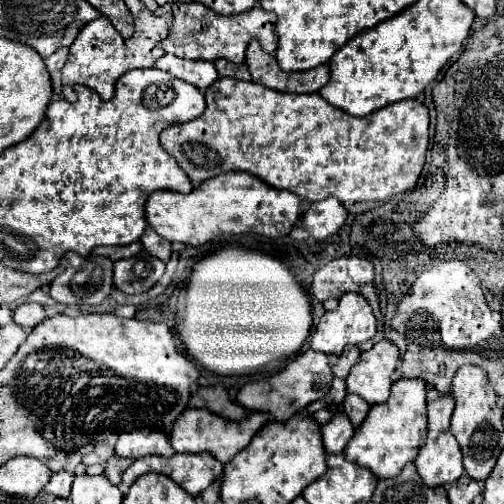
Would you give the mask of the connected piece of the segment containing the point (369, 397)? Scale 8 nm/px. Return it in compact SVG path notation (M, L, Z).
M378 341L372 349L360 353L360 361L350 369L346 379L348 393L360 395L366 403L382 403L390 395L392 373L400 359L400 351L392 341Z

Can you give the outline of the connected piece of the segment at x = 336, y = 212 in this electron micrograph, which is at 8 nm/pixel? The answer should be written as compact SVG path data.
M328 197L324 201L318 201L306 207L300 221L302 221L302 227L312 233L312 237L326 239L344 225L346 217L348 217L348 211L344 209L344 205L336 201L336 197Z

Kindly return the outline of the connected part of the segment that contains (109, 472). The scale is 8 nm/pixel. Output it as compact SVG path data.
M112 457L106 461L106 471L104 475L114 483L120 485L122 481L122 473L132 465L132 459L124 459L124 457Z

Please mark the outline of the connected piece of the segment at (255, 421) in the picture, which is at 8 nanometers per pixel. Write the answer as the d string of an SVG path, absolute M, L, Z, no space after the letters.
M186 409L174 423L170 433L170 443L176 449L176 453L212 453L222 463L228 463L238 451L242 451L250 439L256 435L256 431L270 419L268 413L262 411L248 411L248 415L242 421L230 421L220 415L214 415L206 409Z

